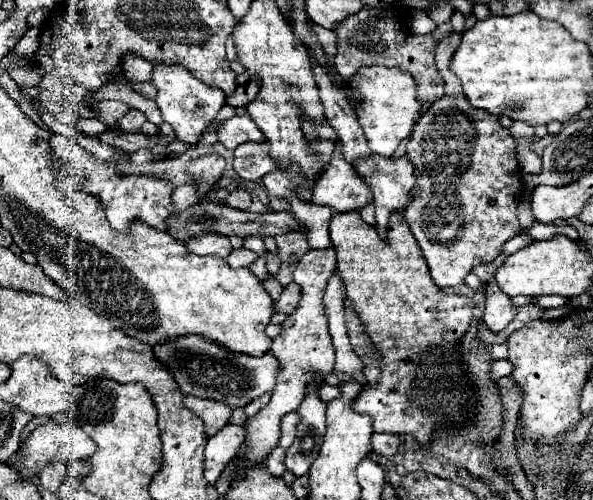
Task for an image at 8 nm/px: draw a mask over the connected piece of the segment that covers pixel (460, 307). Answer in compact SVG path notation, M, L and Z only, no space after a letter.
M343 212L343 216L335 214L329 224L329 234L333 248L337 252L337 270L341 282L345 286L345 298L349 300L351 308L359 316L365 326L367 336L371 338L373 346L381 352L381 376L379 382L371 388L365 388L361 396L357 396L353 408L361 414L369 414L373 418L375 432L391 432L391 434L411 434L421 446L431 442L439 430L445 428L465 428L475 420L477 406L483 404L487 412L501 412L503 404L499 400L497 386L493 382L491 394L487 398L477 398L477 388L471 384L471 376L463 368L463 354L459 354L459 344L463 334L469 330L469 322L473 318L473 300L467 296L449 296L433 282L427 262L421 254L419 244L411 236L407 222L403 216L395 216L391 220L389 240L379 240L373 226L361 220L359 212Z

